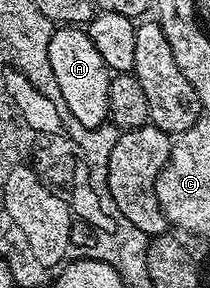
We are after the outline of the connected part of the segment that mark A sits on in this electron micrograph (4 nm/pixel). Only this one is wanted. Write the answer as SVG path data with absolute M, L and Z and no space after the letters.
M57 27L54 28L49 44L49 58L51 59L51 71L55 71L55 83L59 83L59 91L75 119L83 123L83 127L97 129L106 124L109 115L109 78L111 71L103 63L99 51L95 51L95 43L91 43L88 32L81 27Z

